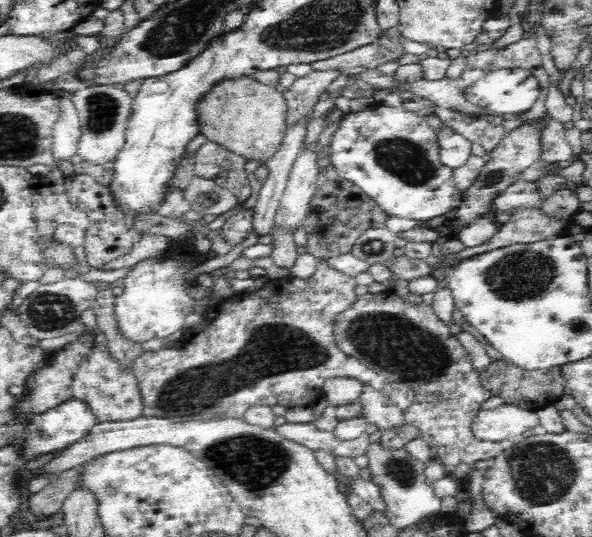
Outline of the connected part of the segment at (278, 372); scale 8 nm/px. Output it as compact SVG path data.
M318 258L317 268L315 273L309 278L297 278L297 276L288 275L286 277L270 280L263 288L255 290L255 292L246 294L234 294L231 297L222 299L214 305L209 305L209 308L203 314L203 320L199 325L187 330L186 336L177 345L171 348L161 348L157 351L142 351L141 356L135 360L133 366L134 377L138 381L138 389L143 403L143 416L155 416L157 418L171 419L172 421L192 421L192 420L207 420L215 417L239 417L243 418L244 412L253 405L261 406L315 406L321 398L324 397L323 384L329 379L348 378L362 382L364 385L369 385L373 390L377 390L380 394L384 394L389 400L392 400L400 409L405 410L411 406L414 398L393 398L393 380L377 374L373 370L369 370L364 364L361 364L357 358L351 358L347 354L343 354L339 347L335 344L334 339L334 320L338 312L349 308L352 302L355 301L357 295L355 288L357 283L355 277L350 274L343 273L331 267L329 259Z

